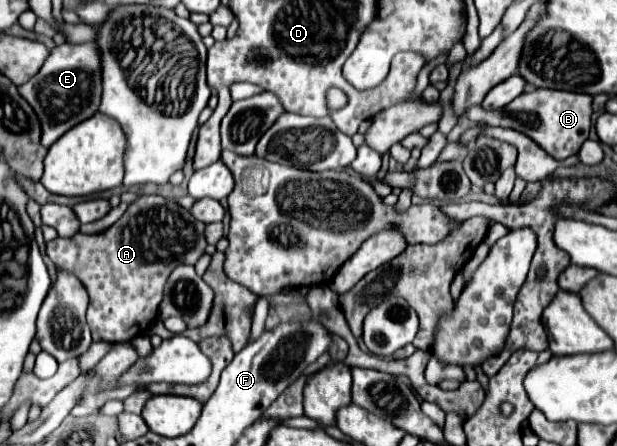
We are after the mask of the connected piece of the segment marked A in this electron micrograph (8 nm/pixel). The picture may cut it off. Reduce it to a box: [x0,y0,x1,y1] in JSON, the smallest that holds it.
[47,195,207,343]

